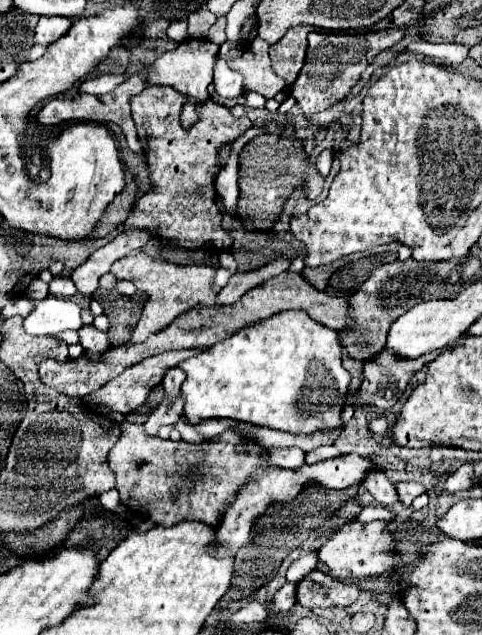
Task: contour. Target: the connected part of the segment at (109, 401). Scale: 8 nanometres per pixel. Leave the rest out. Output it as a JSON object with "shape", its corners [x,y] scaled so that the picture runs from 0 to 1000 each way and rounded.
{"shape":[[[405,546],[405,550],[367,550],[367,553],[346,553],[346,556],[330,556],[330,559],[317,559],[317,562],[305,562],[297,565],[293,572],[284,572],[280,578],[263,578],[263,584],[255,584],[243,597],[230,597],[226,603],[218,603],[201,619],[189,619],[185,625],[176,625],[176,631],[193,631],[201,638],[218,638],[243,650],[272,650],[272,647],[284,647],[288,641],[301,638],[305,625],[309,625],[309,616],[317,609],[326,609],[334,600],[338,600],[338,591],[346,581],[355,578],[367,578],[376,569],[409,559],[425,553],[425,546]]]}

